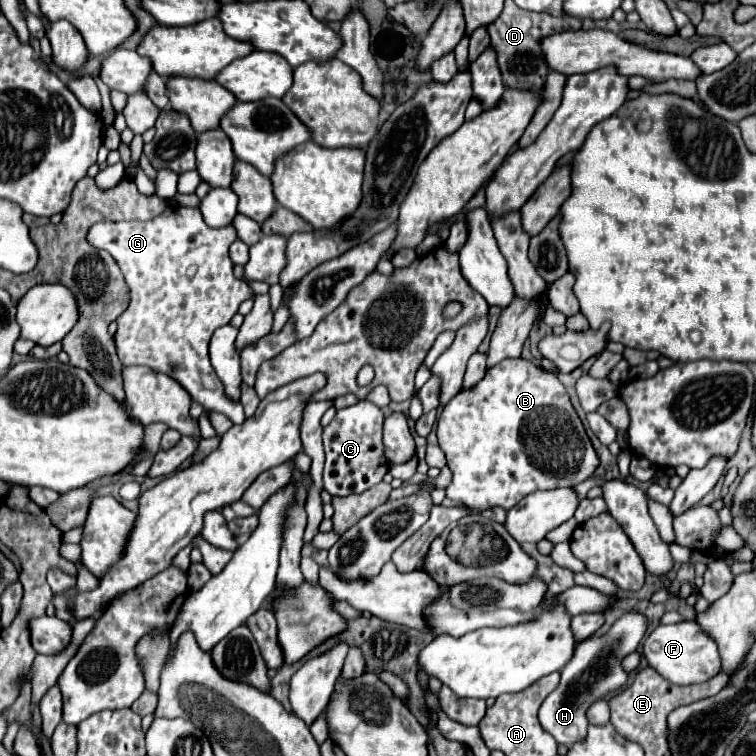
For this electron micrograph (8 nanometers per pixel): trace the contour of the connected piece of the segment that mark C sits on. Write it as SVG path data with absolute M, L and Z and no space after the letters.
M363 399L351 407L339 409L333 421L323 429L323 445L325 445L325 471L323 471L323 487L331 495L351 495L363 493L369 487L377 485L387 473L389 465L383 459L383 411L371 401Z

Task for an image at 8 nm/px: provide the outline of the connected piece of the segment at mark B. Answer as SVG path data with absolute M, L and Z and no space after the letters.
M523 357L507 359L501 365L487 369L485 377L475 387L459 391L441 411L437 439L453 473L453 479L447 487L447 497L479 511L491 509L495 505L511 509L525 495L537 489L573 487L591 477L599 465L595 449L583 429L583 423L571 407L563 383L555 373L545 371Z

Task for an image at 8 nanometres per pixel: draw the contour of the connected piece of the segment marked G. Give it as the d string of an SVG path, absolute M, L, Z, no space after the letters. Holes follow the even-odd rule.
M169 207L163 215L151 221L101 221L91 227L89 241L91 245L109 251L119 263L125 281L131 289L129 307L117 317L117 333L115 345L117 355L123 365L147 365L159 373L169 375L193 397L193 401L201 403L207 411L217 411L227 415L233 423L243 423L243 405L231 397L227 397L225 387L213 373L209 363L209 339L213 331L221 325L227 325L231 317L237 313L239 303L253 297L253 291L247 283L235 279L233 263L229 259L229 245L237 239L237 231L233 225L213 229L203 221L199 209L191 207ZM203 377L211 377L215 389L207 389L203 385Z

